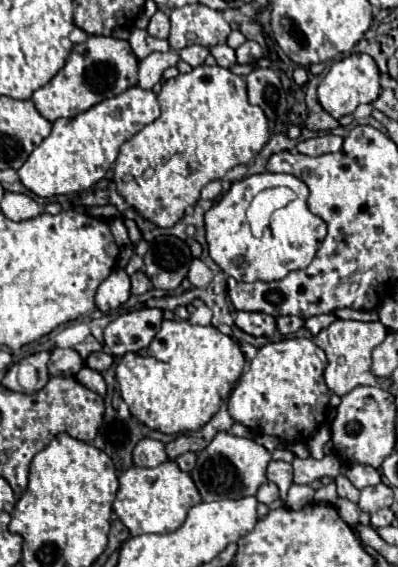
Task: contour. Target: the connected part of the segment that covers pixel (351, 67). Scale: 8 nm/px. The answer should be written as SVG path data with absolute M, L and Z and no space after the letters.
M352 53L350 57L336 61L322 79L322 83L318 85L318 101L324 107L324 111L328 111L334 119L354 113L354 109L360 103L372 103L378 95L380 95L380 71L374 59L364 53L358 55Z

